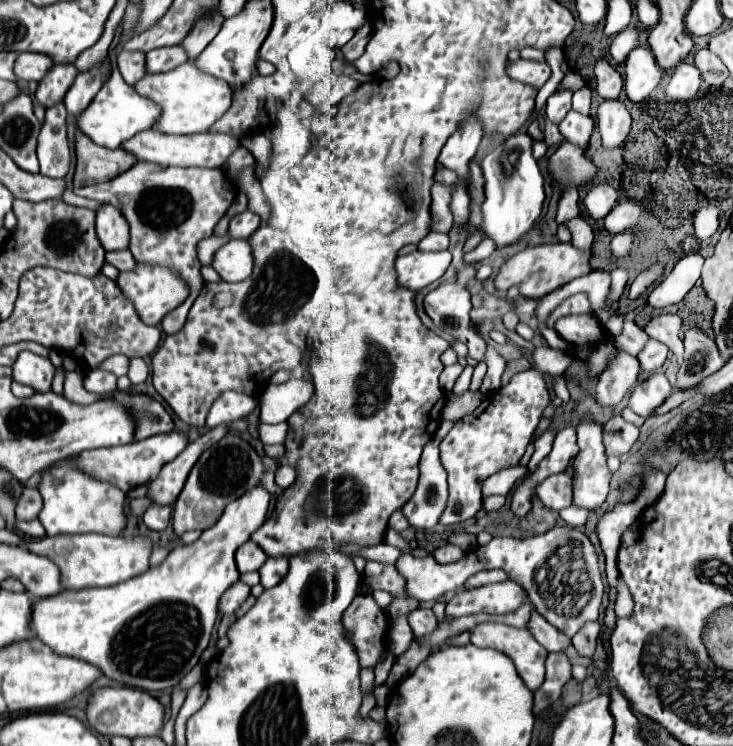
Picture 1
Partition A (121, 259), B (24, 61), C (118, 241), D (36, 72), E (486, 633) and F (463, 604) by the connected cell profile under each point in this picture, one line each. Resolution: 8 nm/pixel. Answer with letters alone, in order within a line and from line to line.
A
B D
C
E
F

